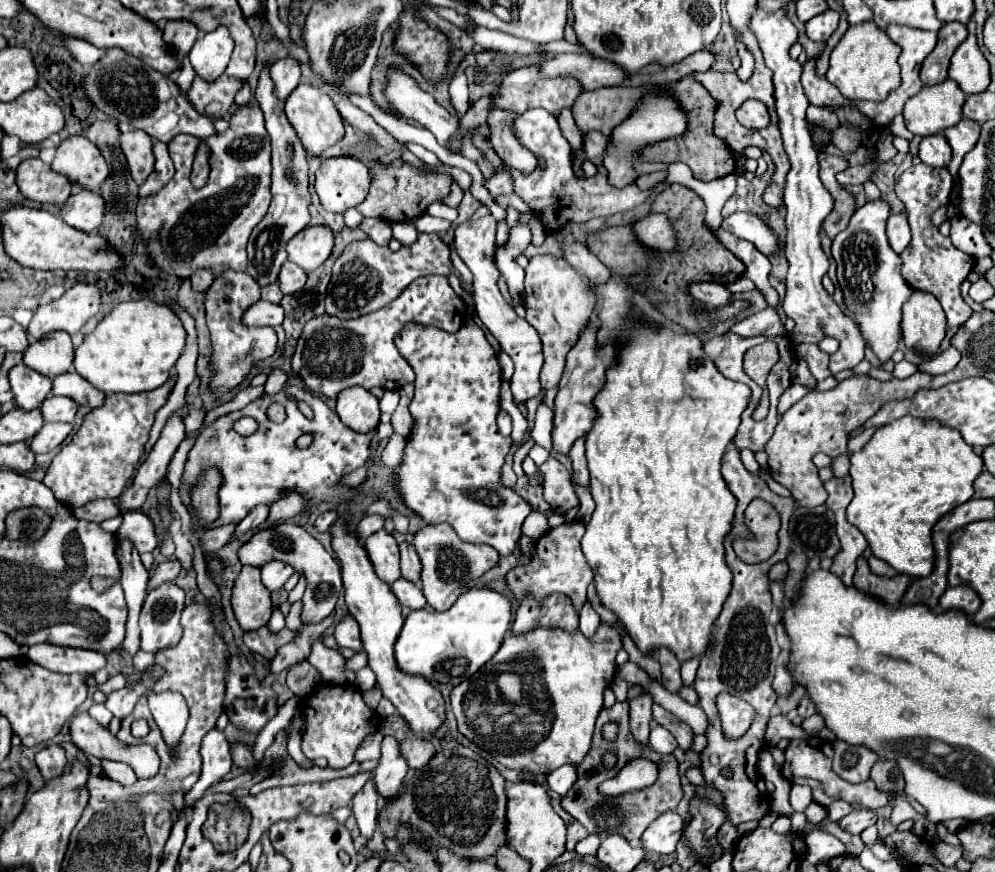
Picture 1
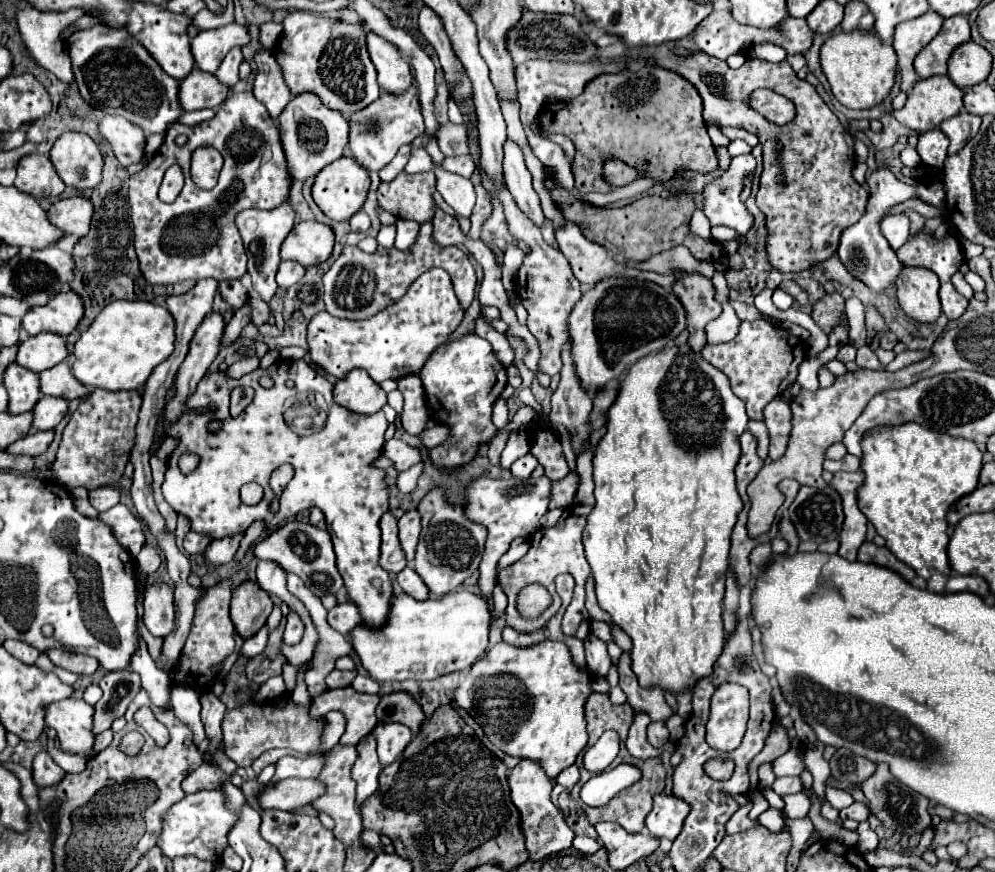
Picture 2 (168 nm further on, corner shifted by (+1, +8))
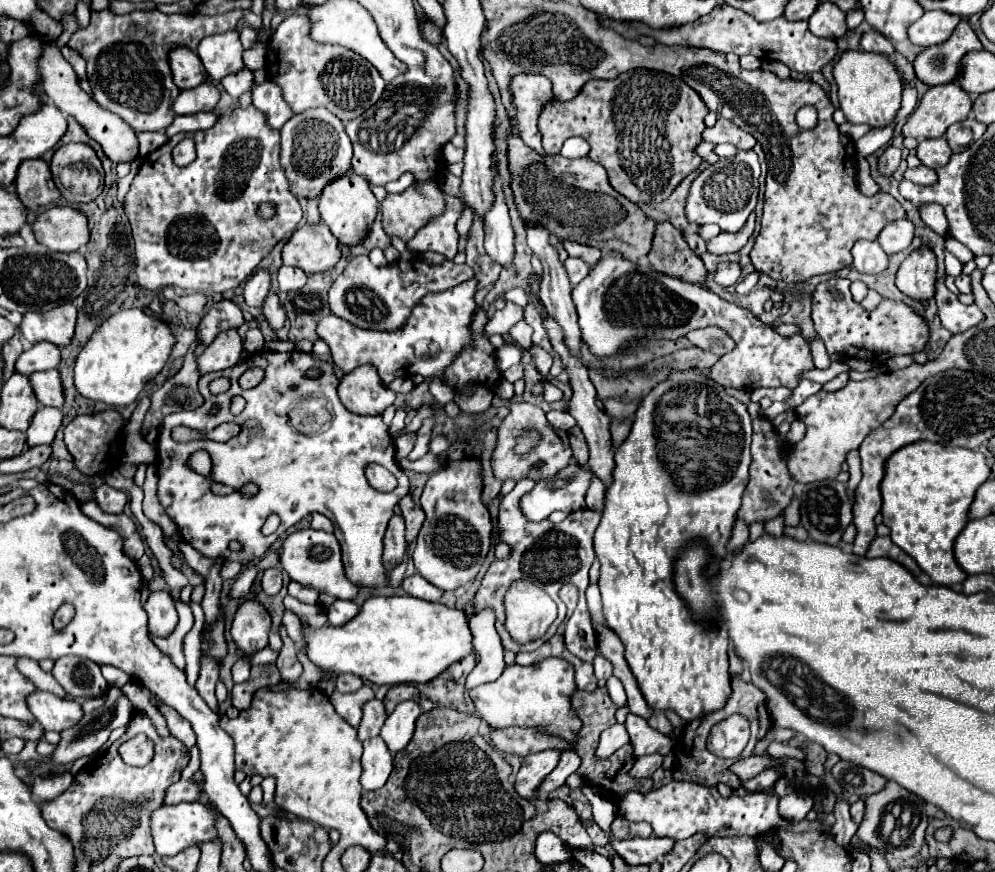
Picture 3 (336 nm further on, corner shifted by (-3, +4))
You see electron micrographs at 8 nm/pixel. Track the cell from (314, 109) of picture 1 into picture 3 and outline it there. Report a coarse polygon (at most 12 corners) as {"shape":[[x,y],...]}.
{"shape":[[324,106],[282,126],[280,164],[296,198],[350,170],[352,144]]}

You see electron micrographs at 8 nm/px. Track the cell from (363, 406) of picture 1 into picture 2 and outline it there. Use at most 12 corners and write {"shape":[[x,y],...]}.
{"shape":[[364,370],[336,382],[334,400],[350,412],[376,414],[386,392]]}

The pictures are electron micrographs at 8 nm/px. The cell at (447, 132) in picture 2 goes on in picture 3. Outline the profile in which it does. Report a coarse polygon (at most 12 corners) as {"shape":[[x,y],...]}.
{"shape":[[451,142],[443,146],[441,154],[448,164],[462,162],[464,150]]}

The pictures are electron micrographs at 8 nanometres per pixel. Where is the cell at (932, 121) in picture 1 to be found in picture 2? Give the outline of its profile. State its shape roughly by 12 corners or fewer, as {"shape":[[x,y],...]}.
{"shape":[[948,76],[912,88],[894,118],[916,132],[962,110],[964,92]]}

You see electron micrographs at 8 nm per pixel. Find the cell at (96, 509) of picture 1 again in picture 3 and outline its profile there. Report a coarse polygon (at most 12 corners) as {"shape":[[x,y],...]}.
{"shape":[[102,484],[94,498],[108,514],[120,514],[128,502],[122,490]]}

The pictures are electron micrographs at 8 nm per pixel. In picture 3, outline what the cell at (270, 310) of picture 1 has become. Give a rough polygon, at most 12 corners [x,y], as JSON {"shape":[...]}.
{"shape":[[232,328],[196,358],[198,372],[236,366],[242,338]]}

